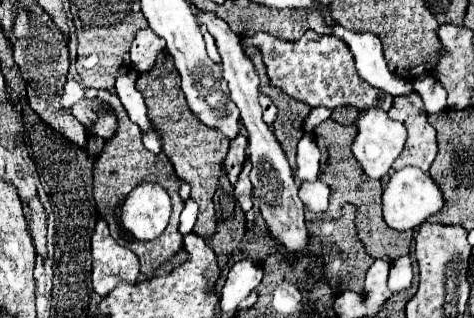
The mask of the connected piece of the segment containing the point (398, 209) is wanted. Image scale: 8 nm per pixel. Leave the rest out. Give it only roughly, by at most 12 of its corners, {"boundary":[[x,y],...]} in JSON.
{"boundary":[[417,167],[395,171],[383,191],[383,219],[417,229],[443,207]]}

